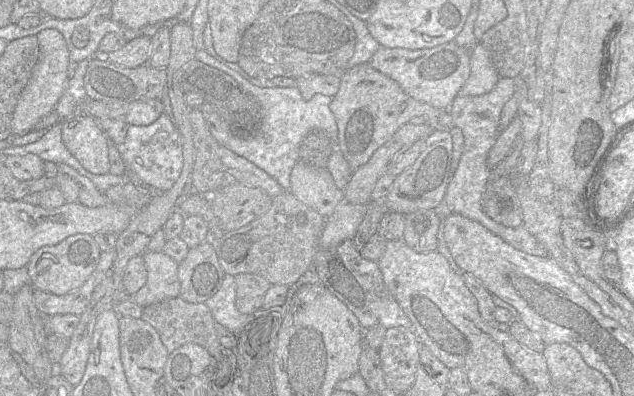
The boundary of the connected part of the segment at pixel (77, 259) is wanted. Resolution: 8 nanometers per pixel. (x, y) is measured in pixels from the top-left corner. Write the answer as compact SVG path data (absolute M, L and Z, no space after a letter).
M75 234L60 243L39 248L31 256L26 265L31 284L39 289L55 295L64 295L79 288L94 271L101 250L89 234Z

